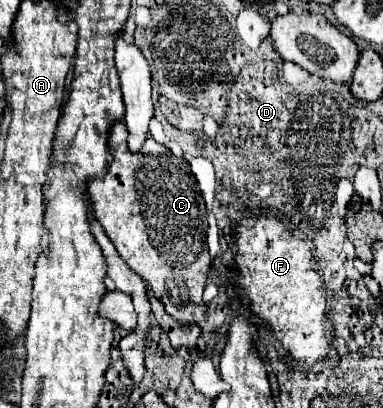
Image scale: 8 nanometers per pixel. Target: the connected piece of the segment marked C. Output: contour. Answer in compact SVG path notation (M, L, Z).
M116 122L110 130L110 152L114 156L106 178L98 182L90 182L90 200L94 202L94 216L102 224L104 232L116 246L118 254L124 262L142 276L154 296L166 306L166 312L182 322L194 324L208 318L208 304L202 298L202 292L208 282L208 272L212 264L212 256L208 252L206 230L208 230L208 210L198 188L198 182L188 166L188 162L176 158L170 150L160 146L154 138L146 140L142 154L130 154L126 148L126 124Z

